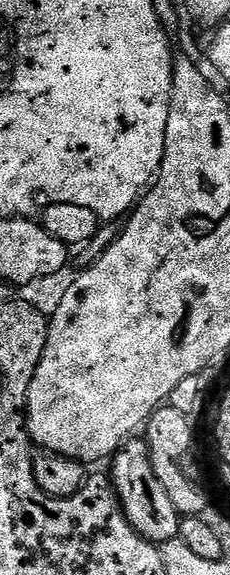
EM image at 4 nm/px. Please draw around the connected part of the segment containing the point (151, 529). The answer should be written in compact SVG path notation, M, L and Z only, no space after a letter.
M135 440L125 441L111 458L110 480L128 524L145 541L163 543L177 536L182 518L176 512L174 503L170 503L170 495L166 495L166 491L162 491L162 483L158 483L158 479L154 475L147 444L143 440Z

